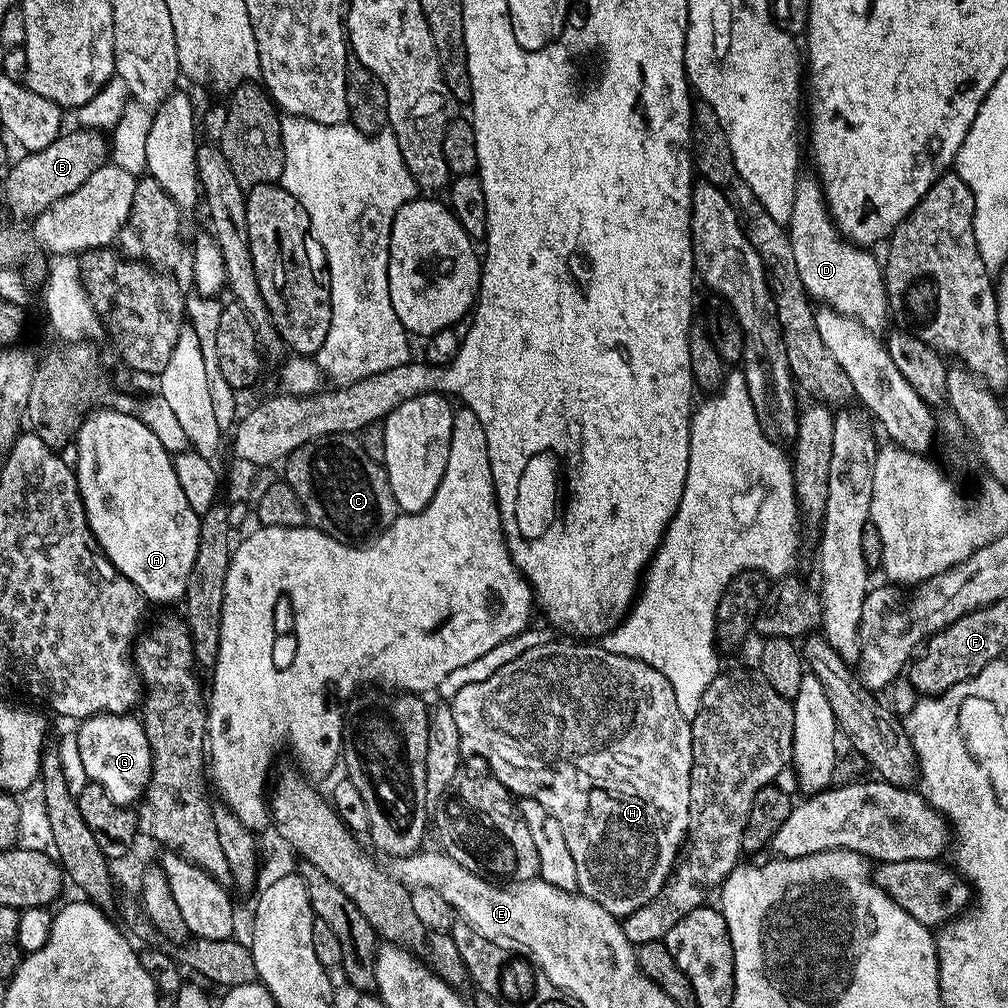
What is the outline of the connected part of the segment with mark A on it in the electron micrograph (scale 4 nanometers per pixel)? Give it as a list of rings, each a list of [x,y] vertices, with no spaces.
[[[116,406],[98,408],[89,411],[80,421],[74,441],[74,471],[90,530],[106,558],[110,558],[115,568],[138,586],[145,601],[179,605],[186,594],[190,566],[194,566],[198,554],[200,516],[190,502],[186,502],[173,457],[162,446],[158,434],[142,423],[139,415],[122,412]]]

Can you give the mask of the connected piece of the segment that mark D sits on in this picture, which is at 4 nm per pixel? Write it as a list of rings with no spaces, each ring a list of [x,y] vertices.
[[[804,174],[796,181],[794,214],[790,214],[786,231],[794,250],[794,262],[798,265],[798,278],[802,278],[802,286],[809,297],[842,315],[853,316],[872,333],[883,333],[890,313],[881,261],[878,256],[876,260],[872,253],[875,251],[853,244],[837,230],[832,215],[828,213],[824,189],[815,175]]]

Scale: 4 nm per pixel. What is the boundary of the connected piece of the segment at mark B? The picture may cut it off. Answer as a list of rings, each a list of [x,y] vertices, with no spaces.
[[[80,126],[73,132],[65,131],[46,150],[29,152],[16,168],[16,176],[8,180],[8,204],[16,216],[28,216],[44,212],[66,194],[74,194],[94,170],[98,170],[110,156],[110,144],[105,133]]]

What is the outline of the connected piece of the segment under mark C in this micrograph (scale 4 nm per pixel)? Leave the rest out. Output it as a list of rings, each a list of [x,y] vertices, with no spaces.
[[[352,434],[306,442],[283,461],[282,480],[298,494],[311,527],[319,528],[333,540],[363,546],[383,536],[396,520],[398,509],[383,463],[357,448],[357,437]]]

